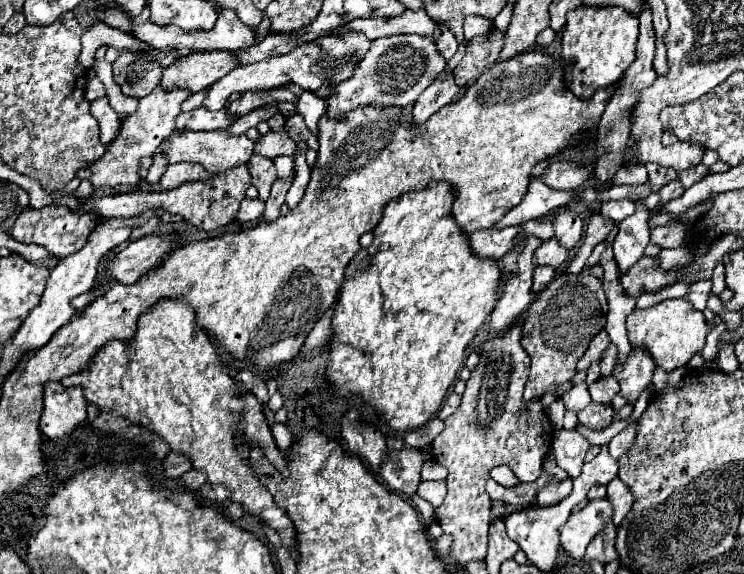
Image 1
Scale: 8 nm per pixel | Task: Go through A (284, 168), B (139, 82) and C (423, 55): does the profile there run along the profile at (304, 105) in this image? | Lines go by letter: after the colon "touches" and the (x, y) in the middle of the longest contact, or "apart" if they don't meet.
A: apart
B: apart
C: touches (326, 105)

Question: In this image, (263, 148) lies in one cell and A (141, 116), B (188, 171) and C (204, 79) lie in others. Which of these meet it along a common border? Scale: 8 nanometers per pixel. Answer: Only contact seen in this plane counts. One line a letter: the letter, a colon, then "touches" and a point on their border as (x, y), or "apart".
A: apart
B: apart
C: apart

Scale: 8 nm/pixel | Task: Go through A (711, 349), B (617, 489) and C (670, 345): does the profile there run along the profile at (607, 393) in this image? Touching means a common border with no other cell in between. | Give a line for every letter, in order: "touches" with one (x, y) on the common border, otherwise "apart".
A: apart
B: apart
C: apart

